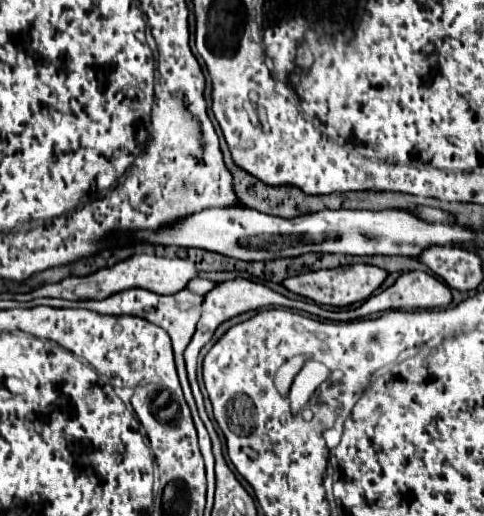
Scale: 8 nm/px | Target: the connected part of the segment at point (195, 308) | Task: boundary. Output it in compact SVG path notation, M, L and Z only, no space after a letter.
M127 289L121 293L115 293L103 301L63 301L61 299L61 307L73 307L73 309L89 309L101 315L133 315L133 317L143 317L155 325L159 325L161 329L165 329L171 337L173 343L173 353L175 353L175 363L177 363L177 371L179 377L187 377L185 375L185 363L183 363L183 351L189 345L193 333L195 333L195 325L201 317L201 305L203 305L203 295L197 295L189 289L183 289L175 295L157 295L153 291L147 289Z

